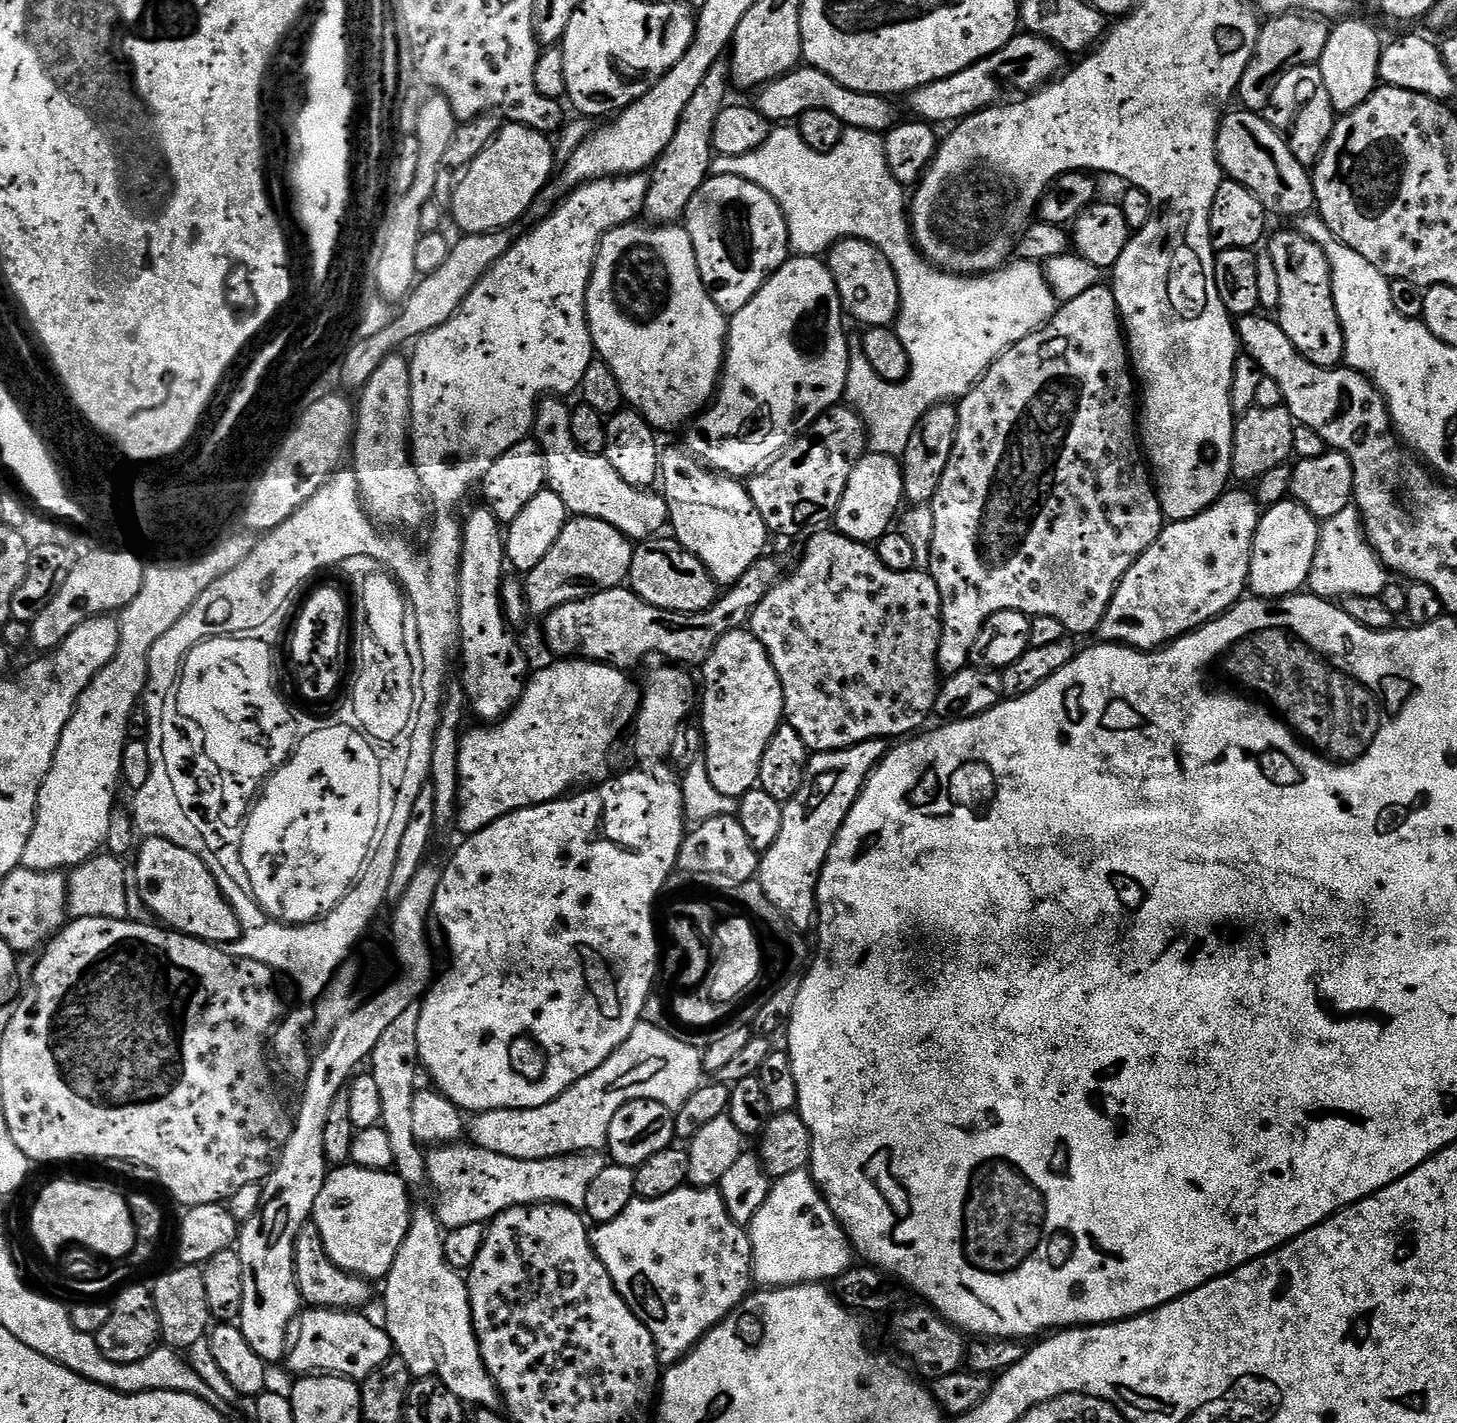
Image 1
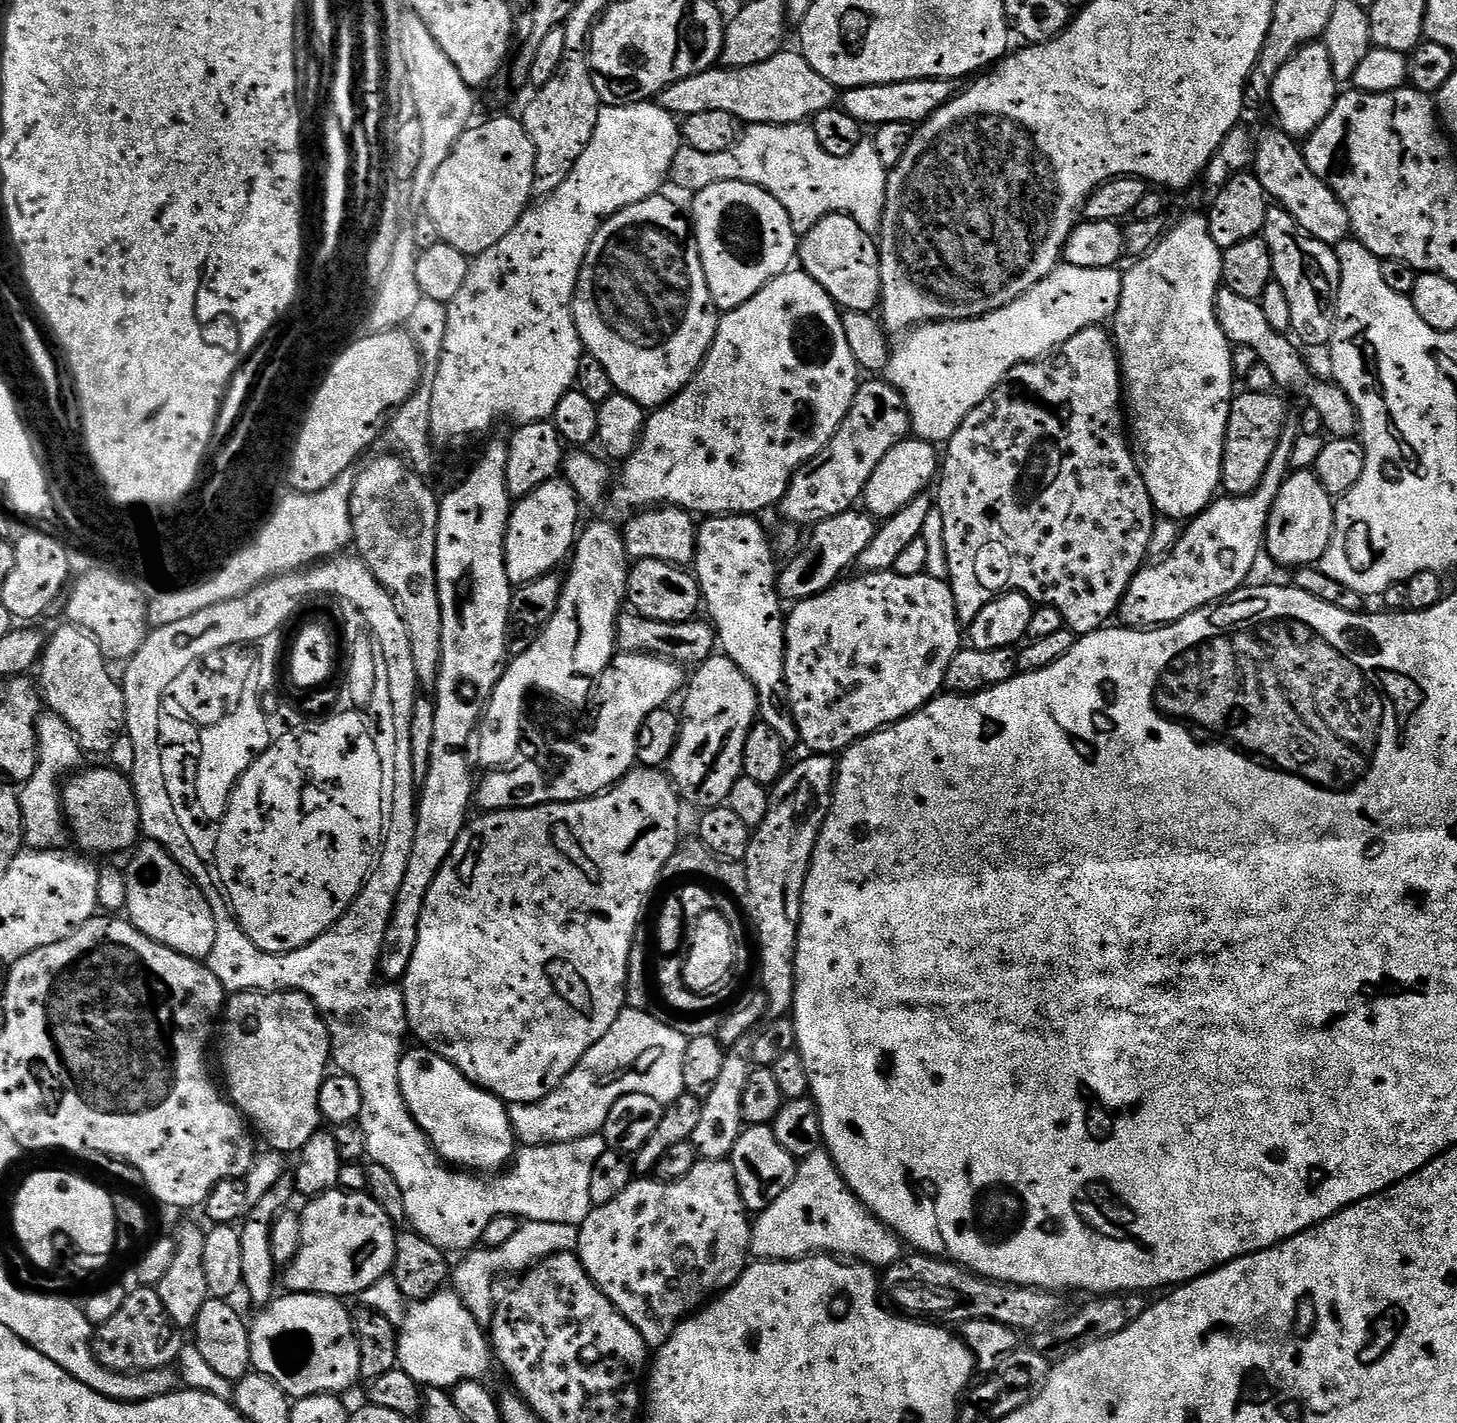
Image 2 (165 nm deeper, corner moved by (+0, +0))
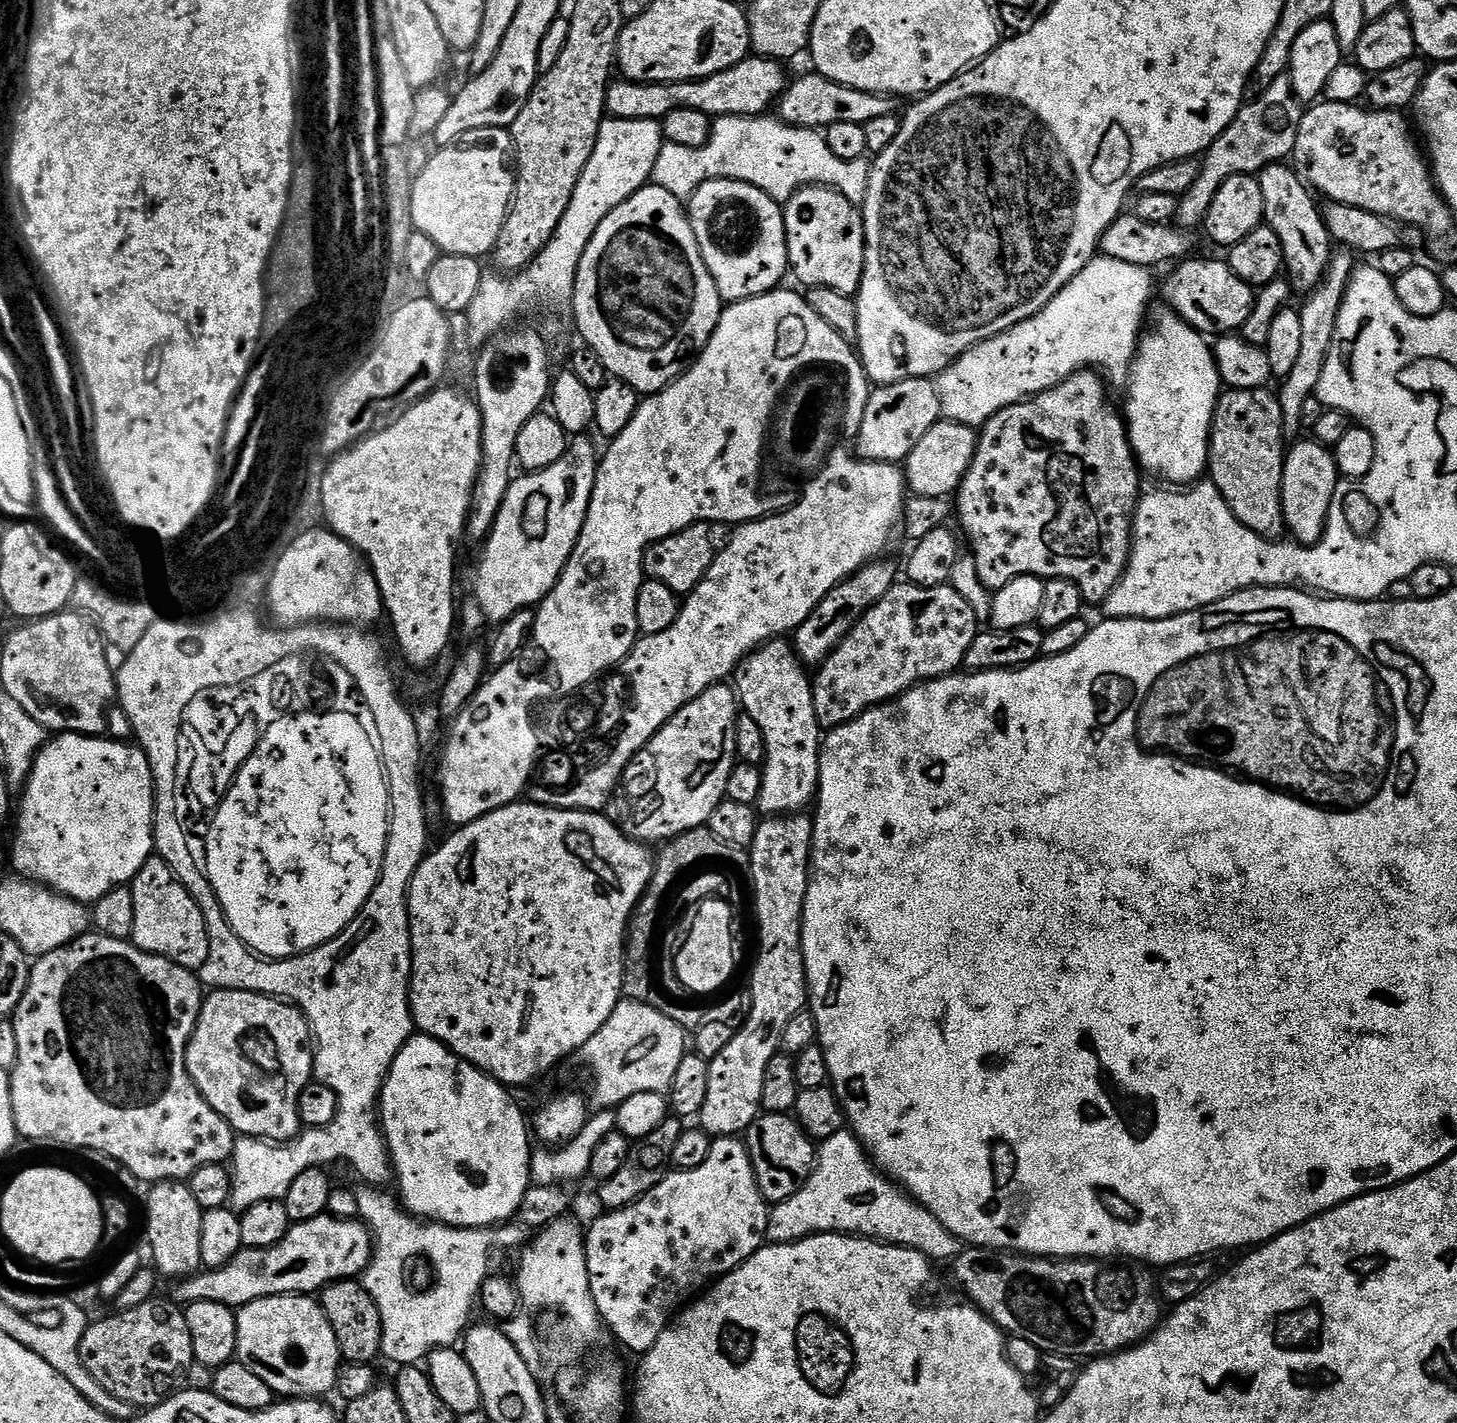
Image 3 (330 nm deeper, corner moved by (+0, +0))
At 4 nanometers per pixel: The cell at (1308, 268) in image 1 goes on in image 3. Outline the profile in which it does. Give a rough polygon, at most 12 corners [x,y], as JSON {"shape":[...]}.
{"shape":[[1284,162],[1258,173],[1264,224],[1300,294],[1334,251],[1321,205]]}

